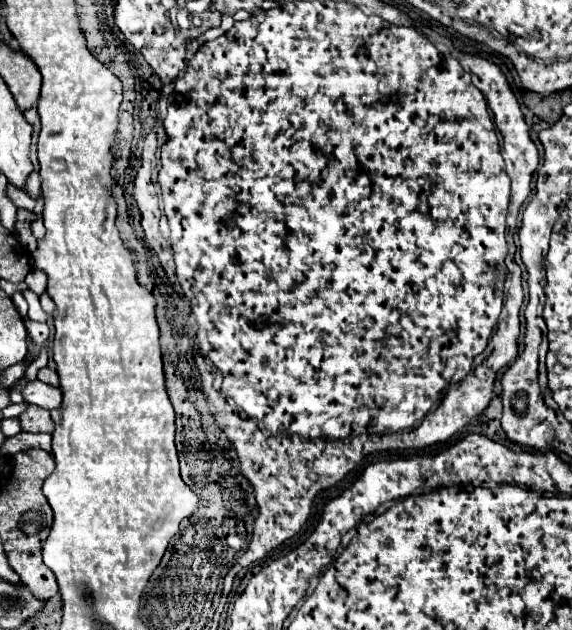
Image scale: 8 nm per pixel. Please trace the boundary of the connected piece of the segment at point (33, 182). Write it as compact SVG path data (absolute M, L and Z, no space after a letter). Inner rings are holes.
M34 165L34 171L26 179L24 191L28 193L28 197L32 197L34 201L38 201L38 195L40 195L40 175L38 175L38 167L36 165Z

